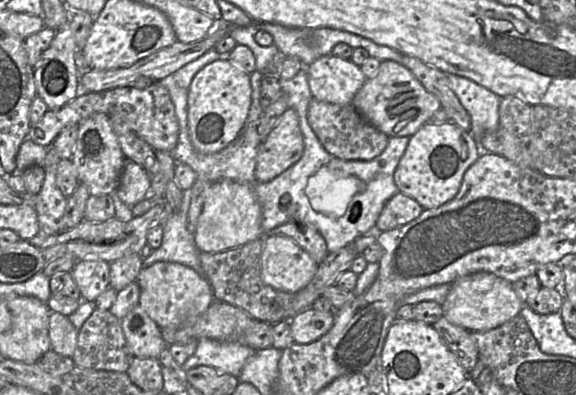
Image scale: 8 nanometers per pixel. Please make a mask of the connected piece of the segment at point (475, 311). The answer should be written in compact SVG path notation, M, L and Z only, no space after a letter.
M477 272L453 282L441 305L443 316L452 324L469 331L487 331L517 316L525 303L511 282L490 272Z

